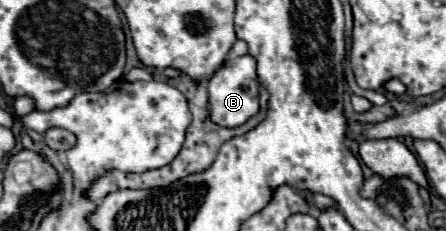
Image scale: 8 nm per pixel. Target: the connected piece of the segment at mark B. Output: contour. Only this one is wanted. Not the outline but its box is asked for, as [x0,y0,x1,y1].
[209,56,259,128]

